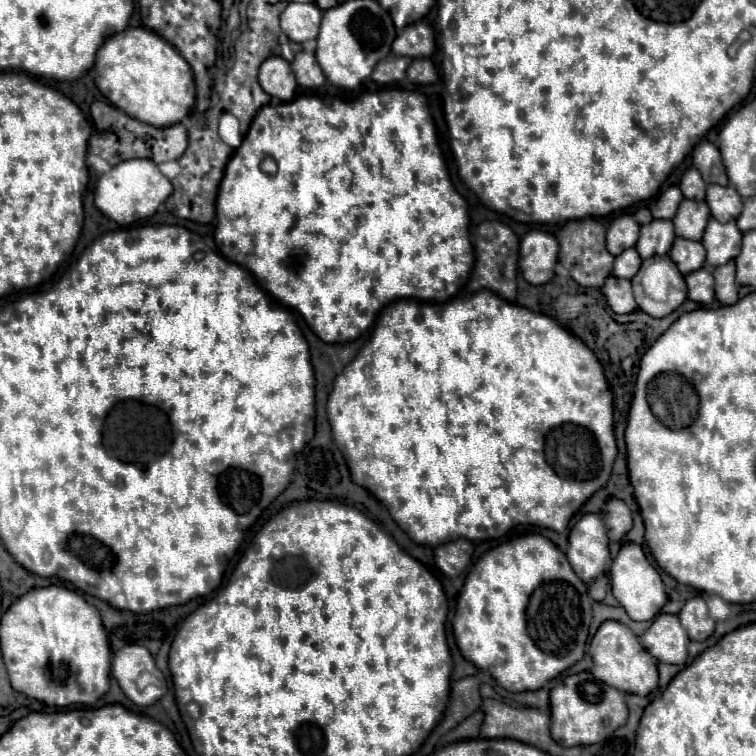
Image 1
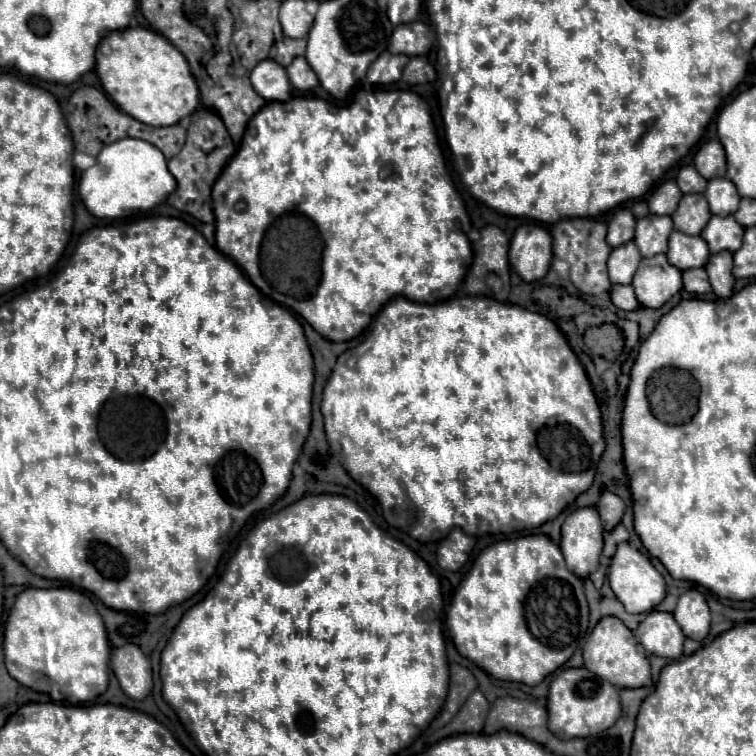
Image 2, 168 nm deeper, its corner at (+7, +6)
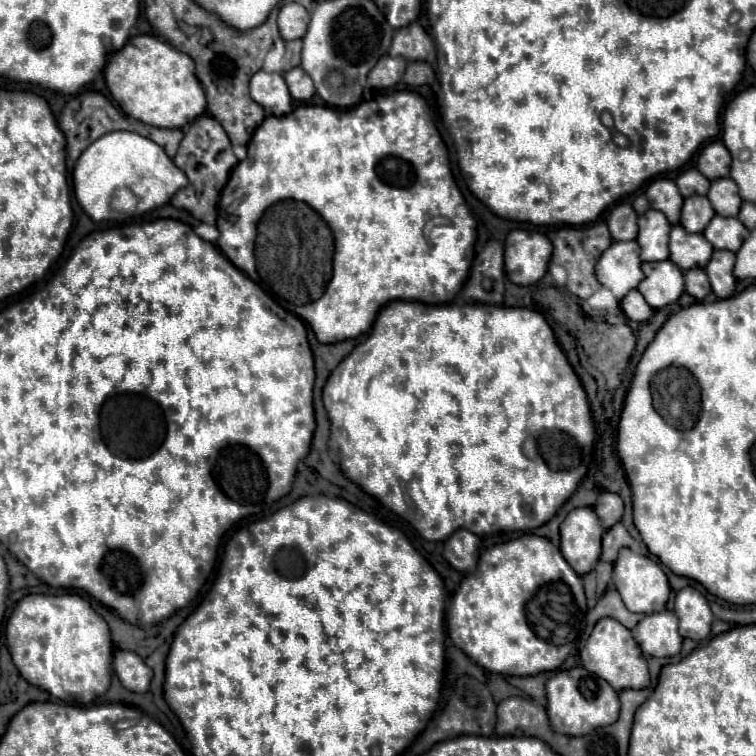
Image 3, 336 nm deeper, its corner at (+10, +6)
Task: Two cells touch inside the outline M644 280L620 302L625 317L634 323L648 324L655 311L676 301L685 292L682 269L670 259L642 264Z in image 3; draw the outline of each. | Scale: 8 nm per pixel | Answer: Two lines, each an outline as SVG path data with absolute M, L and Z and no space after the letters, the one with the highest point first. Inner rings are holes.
M670 259L662 262L645 262L642 264L644 280L637 290L654 310L662 309L676 301L685 292L685 278L682 269Z
M637 289L631 290L620 302L625 317L634 323L648 324L655 311L645 301L644 296Z

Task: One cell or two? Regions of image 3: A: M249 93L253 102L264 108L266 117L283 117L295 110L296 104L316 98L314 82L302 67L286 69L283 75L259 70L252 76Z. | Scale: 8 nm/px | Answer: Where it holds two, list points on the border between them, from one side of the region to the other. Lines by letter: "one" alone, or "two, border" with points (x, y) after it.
A: two, border (283, 75), (288, 93), (296, 103)

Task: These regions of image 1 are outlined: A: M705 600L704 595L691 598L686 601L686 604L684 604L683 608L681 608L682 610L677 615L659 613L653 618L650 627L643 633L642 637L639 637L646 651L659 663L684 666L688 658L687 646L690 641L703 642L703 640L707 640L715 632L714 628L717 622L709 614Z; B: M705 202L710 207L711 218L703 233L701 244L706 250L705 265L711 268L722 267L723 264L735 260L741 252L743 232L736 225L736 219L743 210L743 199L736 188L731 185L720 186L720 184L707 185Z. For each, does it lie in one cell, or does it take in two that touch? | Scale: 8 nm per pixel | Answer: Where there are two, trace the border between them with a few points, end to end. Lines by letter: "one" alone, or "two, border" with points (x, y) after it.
A: two, border (677, 615), (681, 626), (691, 640)
B: two, border (711, 217), (720, 221), (735, 220)

